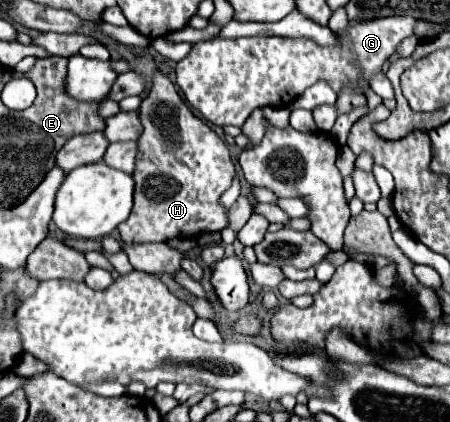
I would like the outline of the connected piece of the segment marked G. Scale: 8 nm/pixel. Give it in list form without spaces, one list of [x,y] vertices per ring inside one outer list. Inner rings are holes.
[[[388,17],[388,19],[366,21],[366,23],[350,21],[350,31],[348,31],[348,35],[346,35],[346,37],[340,35],[340,41],[342,41],[340,47],[320,47],[320,45],[316,45],[316,43],[310,41],[310,39],[288,39],[288,37],[240,37],[240,39],[224,39],[224,37],[216,37],[216,39],[212,39],[212,41],[196,43],[196,45],[192,47],[192,51],[190,51],[182,61],[176,63],[176,85],[178,85],[178,87],[182,89],[182,93],[186,95],[186,101],[188,101],[196,111],[200,111],[202,117],[208,119],[210,123],[214,123],[214,125],[218,125],[218,127],[226,127],[226,125],[238,125],[238,127],[242,127],[244,121],[248,119],[248,115],[250,115],[256,107],[266,107],[266,105],[270,105],[270,107],[284,107],[284,105],[290,105],[290,103],[294,101],[294,97],[302,95],[310,85],[314,85],[314,83],[320,81],[320,79],[328,81],[336,93],[340,93],[342,87],[354,87],[354,89],[360,89],[360,91],[362,91],[362,87],[358,85],[358,65],[362,67],[362,71],[364,71],[364,79],[368,81],[372,73],[376,73],[376,71],[382,69],[384,61],[386,61],[386,59],[396,51],[396,47],[402,43],[402,39],[414,35],[414,31],[416,31],[416,19],[412,19],[412,17]]]

